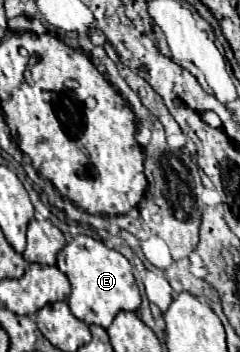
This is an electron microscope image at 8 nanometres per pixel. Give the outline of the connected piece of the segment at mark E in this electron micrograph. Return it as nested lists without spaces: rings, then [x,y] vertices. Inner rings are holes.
[[[86,235],[74,237],[72,243],[68,243],[58,253],[56,267],[68,277],[72,285],[72,293],[68,297],[70,311],[86,325],[100,325],[108,329],[120,311],[140,311],[140,293],[128,259],[122,253],[108,249],[102,241]]]

